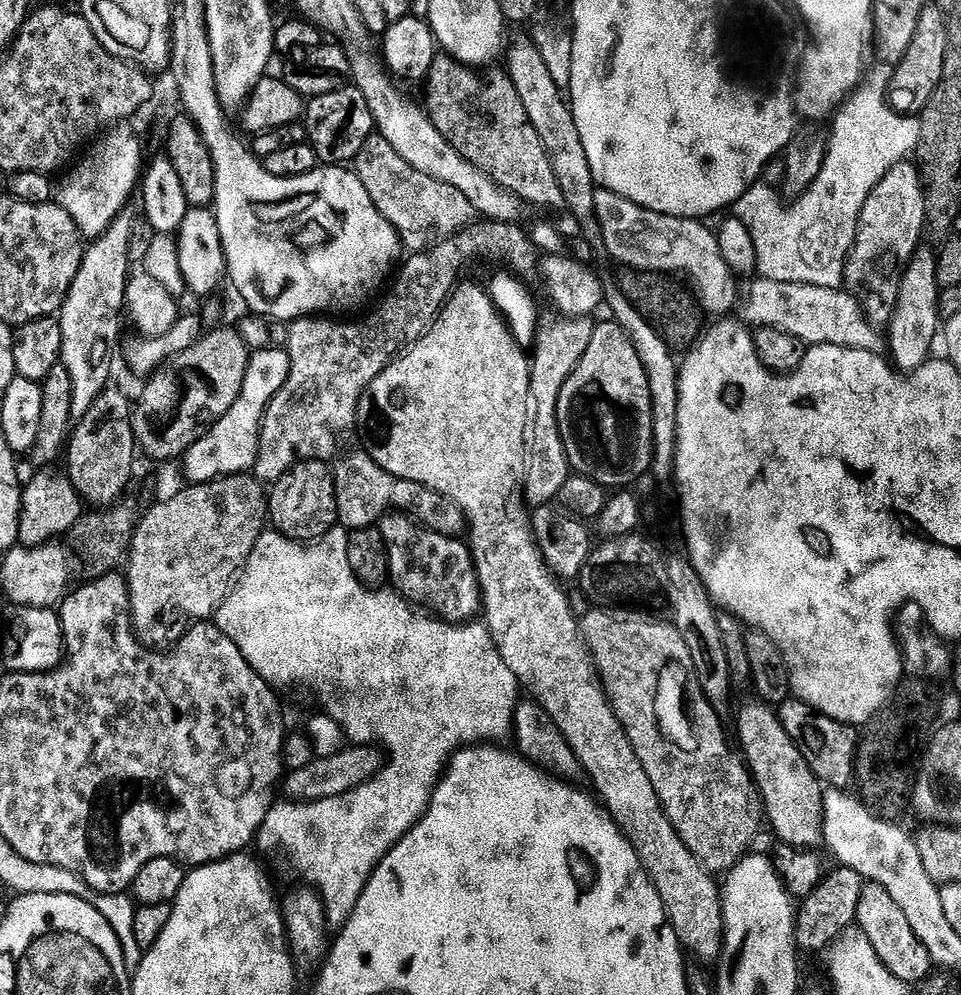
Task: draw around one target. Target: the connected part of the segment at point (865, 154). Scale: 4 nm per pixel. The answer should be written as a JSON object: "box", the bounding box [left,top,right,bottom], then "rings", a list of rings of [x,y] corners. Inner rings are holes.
{"box":[734,62,920,289],"rings":[[[876,62],[876,65],[869,67],[865,80],[841,105],[835,115],[834,128],[830,130],[828,152],[818,178],[791,203],[793,222],[791,216],[786,214],[779,191],[762,180],[749,187],[746,194],[736,201],[734,212],[751,234],[755,246],[756,270],[761,279],[837,289],[844,284],[846,259],[854,247],[859,216],[869,194],[894,165],[915,153],[920,138],[919,117],[897,113],[887,100],[893,81],[894,70],[887,68],[885,63]]]}

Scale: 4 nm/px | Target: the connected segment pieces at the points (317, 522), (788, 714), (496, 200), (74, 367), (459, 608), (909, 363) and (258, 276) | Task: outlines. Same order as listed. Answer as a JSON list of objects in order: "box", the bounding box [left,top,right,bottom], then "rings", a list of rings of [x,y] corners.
[{"box":[268,460,338,542],"rings":[[[302,460],[287,470],[271,487],[268,496],[268,518],[275,531],[290,540],[314,542],[331,531],[338,516],[330,466],[318,460]]]},{"box":[778,698,858,780],"rings":[[[789,698],[779,705],[778,715],[786,734],[803,756],[812,775],[825,780],[844,780],[853,775],[854,757],[858,743],[858,732],[851,724],[843,724],[834,718],[822,715],[801,700]]]},{"box":[351,50,526,223],"rings":[[[360,50],[351,51],[352,84],[360,92],[369,114],[372,116],[379,135],[384,136],[391,148],[412,168],[425,176],[440,181],[449,189],[460,192],[474,206],[476,212],[489,221],[515,223],[526,204],[520,197],[496,184],[478,170],[473,163],[466,162],[447,138],[434,126],[423,109],[408,104],[399,90],[392,85],[393,79],[372,61],[371,56]]]},{"box":[58,210,135,420],"rings":[[[125,210],[101,233],[93,245],[85,249],[79,272],[58,313],[62,344],[61,367],[67,370],[71,382],[71,410],[69,417],[79,420],[109,384],[110,344],[120,334],[120,314],[126,308],[126,286],[132,265],[129,262],[130,229],[135,213]]]},{"box":[378,514,481,624],"rings":[[[404,514],[385,515],[379,521],[378,527],[384,534],[384,547],[388,553],[388,576],[391,587],[399,592],[409,604],[419,606],[450,624],[467,624],[475,621],[481,615],[480,580],[476,576],[476,564],[472,560],[469,545],[463,539],[432,532],[426,527],[421,527],[416,520]]]},{"box":[888,247,942,374],"rings":[[[919,247],[909,262],[901,280],[896,305],[889,321],[888,352],[893,365],[906,374],[922,367],[933,352],[934,340],[938,338],[942,319],[939,314],[938,297],[940,287],[937,282],[937,255],[926,248]]]},{"box":[214,146,402,322],"rings":[[[240,146],[235,149],[236,161],[228,160],[215,169],[215,201],[214,213],[221,232],[221,246],[224,248],[224,262],[226,265],[226,276],[232,279],[238,295],[244,299],[244,304],[249,308],[249,313],[257,317],[267,318],[269,321],[284,320],[291,322],[301,318],[312,318],[317,314],[334,314],[330,312],[348,312],[351,308],[360,308],[380,287],[389,283],[388,274],[392,270],[392,263],[401,259],[402,241],[394,226],[388,228],[304,228],[304,214],[302,206],[310,206],[312,200],[318,200],[316,196],[328,190],[328,178],[334,178],[334,166],[318,166],[310,174],[302,174],[298,178],[274,178],[264,169],[263,163],[252,155],[247,147]]]}]

